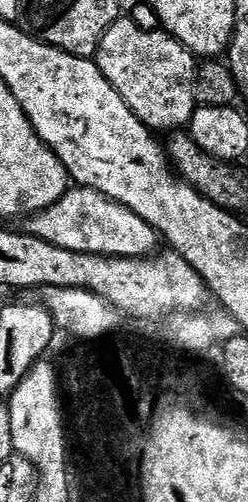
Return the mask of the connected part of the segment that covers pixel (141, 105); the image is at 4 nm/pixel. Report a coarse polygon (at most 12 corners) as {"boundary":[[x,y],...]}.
{"boundary":[[120,16],[100,71],[152,131],[195,114],[197,58]]}

